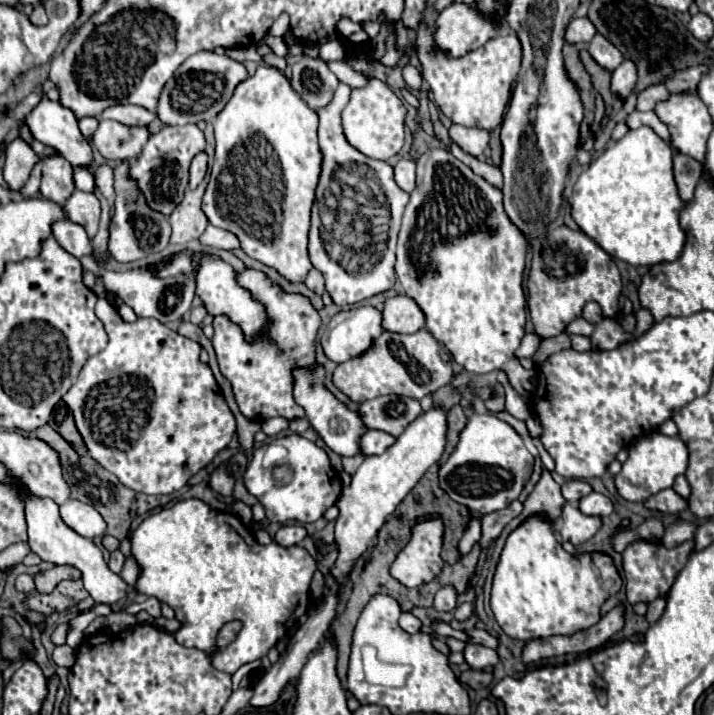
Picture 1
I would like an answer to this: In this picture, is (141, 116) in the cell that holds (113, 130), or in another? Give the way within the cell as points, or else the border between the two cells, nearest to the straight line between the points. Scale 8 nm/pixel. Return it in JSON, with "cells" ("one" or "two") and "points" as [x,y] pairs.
{"cells":"two","points":[[100,119],[119,121],[119,123],[124,123],[125,125],[130,126],[148,126]]}

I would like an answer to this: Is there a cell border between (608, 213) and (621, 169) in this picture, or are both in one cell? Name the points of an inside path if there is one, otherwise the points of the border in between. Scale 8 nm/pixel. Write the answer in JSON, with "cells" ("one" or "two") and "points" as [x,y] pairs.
{"cells":"one","points":[[597,206]]}

